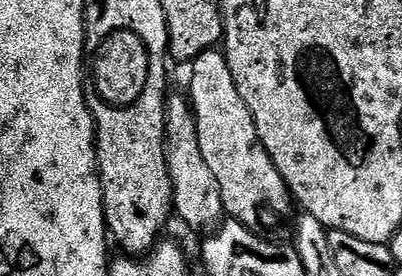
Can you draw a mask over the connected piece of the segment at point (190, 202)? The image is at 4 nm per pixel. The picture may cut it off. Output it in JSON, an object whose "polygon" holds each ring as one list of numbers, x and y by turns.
{"polygon":[[170,94,165,101,165,160,173,186,173,210,176,218,181,218,191,230,212,233,226,218,223,197,215,173,211,173,199,150,197,118,193,116,190,100,181,95]]}

